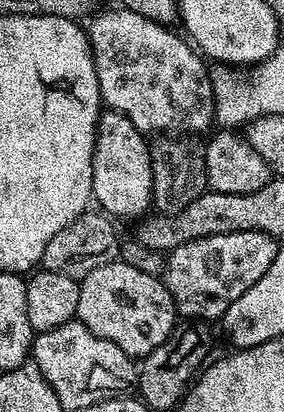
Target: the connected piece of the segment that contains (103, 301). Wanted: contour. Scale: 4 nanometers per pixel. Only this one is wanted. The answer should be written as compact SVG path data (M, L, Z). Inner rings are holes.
M108 261L80 281L76 317L91 333L122 347L124 354L143 359L172 334L178 324L176 303L157 274L138 271L125 261Z

